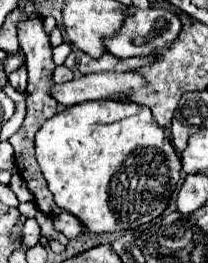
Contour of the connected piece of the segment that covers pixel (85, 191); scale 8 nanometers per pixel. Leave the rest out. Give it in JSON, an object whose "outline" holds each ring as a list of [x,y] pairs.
{"outline":[[[114,99],[84,101],[48,119],[36,133],[36,159],[56,205],[76,215],[86,231],[94,233],[136,229],[156,219],[168,207],[182,171],[180,157],[170,145],[166,129],[154,121],[150,109]]]}

